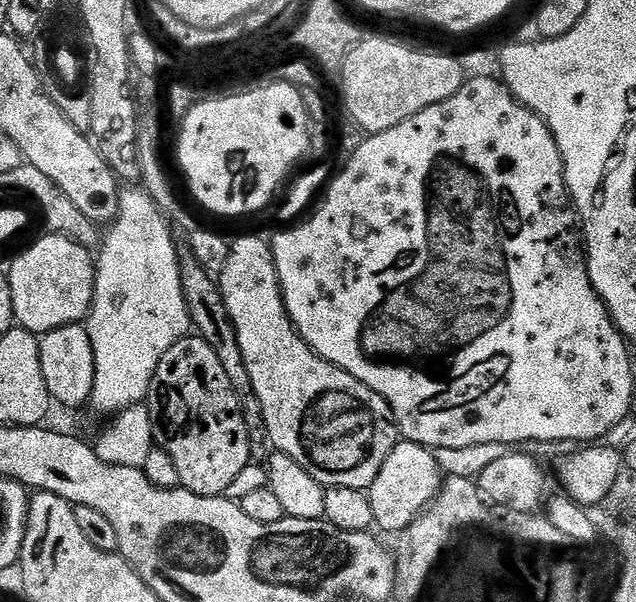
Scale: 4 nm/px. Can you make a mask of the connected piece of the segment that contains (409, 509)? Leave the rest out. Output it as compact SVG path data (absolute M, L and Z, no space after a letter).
M407 441L397 442L386 457L378 477L366 492L374 509L375 526L384 531L392 531L391 533L406 530L436 498L441 482L441 469L429 448Z

